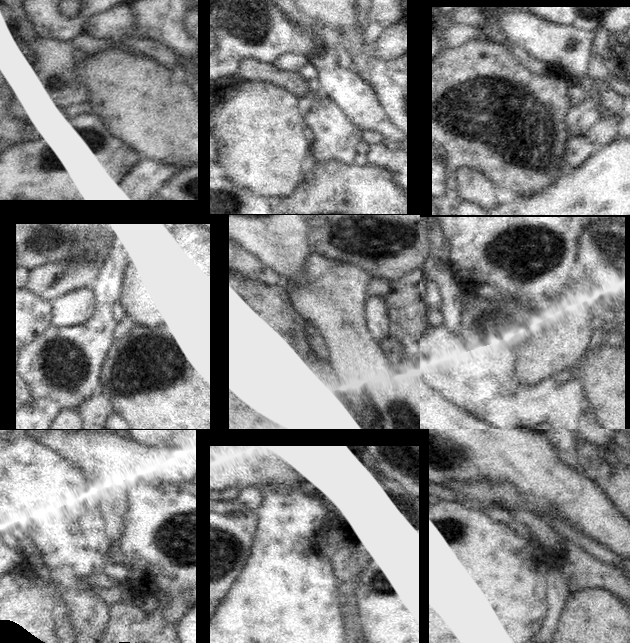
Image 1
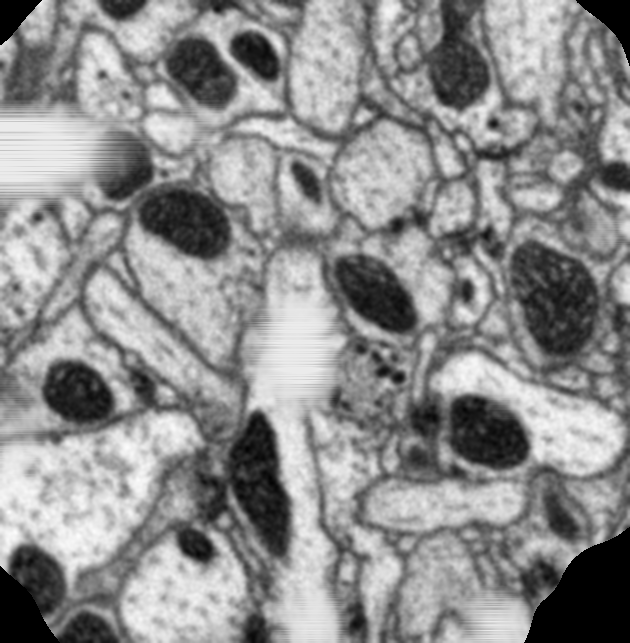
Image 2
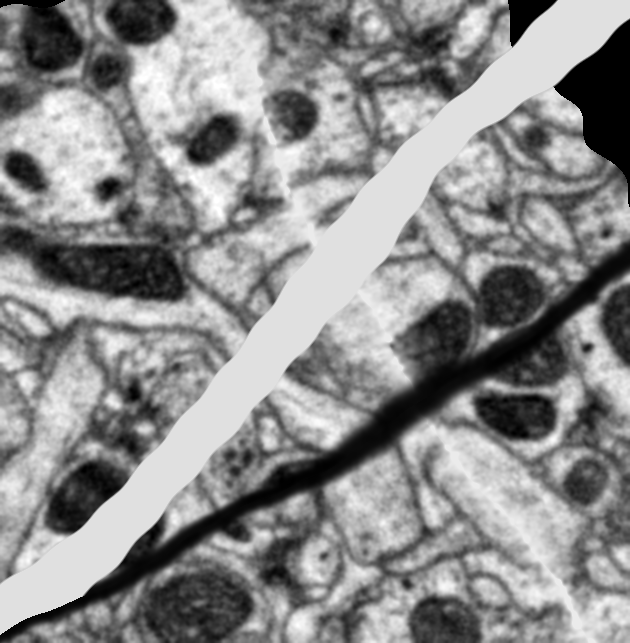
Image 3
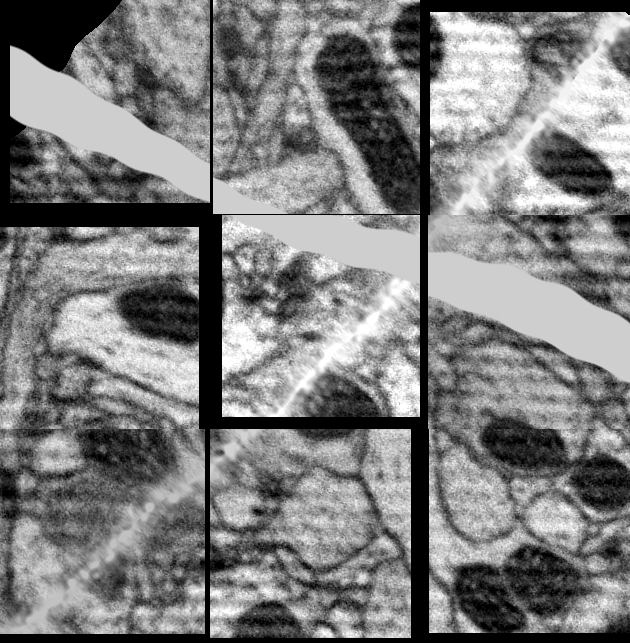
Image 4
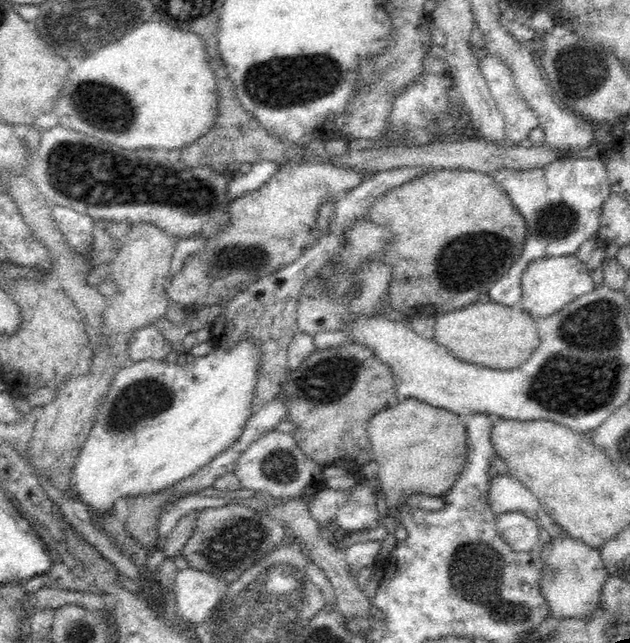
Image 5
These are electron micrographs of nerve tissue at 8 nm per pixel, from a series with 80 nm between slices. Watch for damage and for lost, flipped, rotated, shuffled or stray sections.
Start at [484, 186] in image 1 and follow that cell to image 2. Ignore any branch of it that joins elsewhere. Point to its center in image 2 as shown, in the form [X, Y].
[495, 325]

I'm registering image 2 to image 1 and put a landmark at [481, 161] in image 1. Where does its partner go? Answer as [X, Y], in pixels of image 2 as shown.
[516, 323]

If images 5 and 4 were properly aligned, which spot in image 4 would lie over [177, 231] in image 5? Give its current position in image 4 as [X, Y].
[360, 184]

